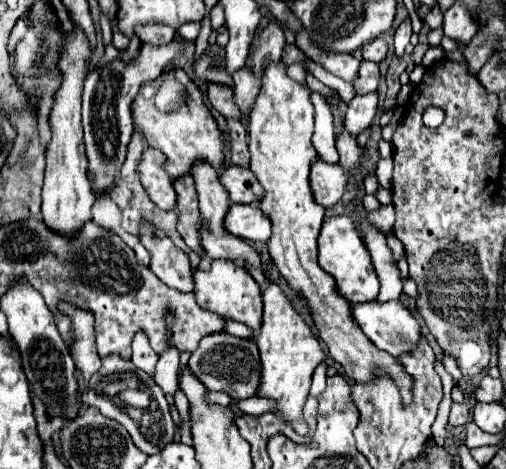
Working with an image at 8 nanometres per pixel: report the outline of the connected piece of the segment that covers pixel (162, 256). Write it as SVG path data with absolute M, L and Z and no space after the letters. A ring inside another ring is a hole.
M149 220L139 226L139 240L151 254L151 272L169 288L191 292L195 288L189 256L171 244L171 238Z

